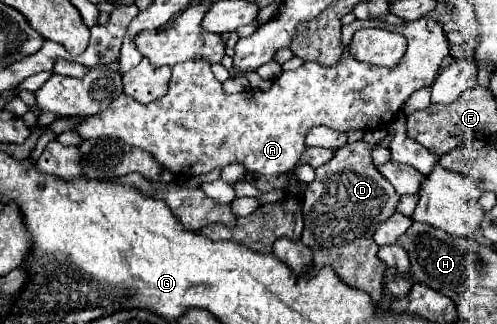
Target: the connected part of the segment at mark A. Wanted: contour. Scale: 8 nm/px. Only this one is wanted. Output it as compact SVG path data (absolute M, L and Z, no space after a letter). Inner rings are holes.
M422 17L412 23L402 23L402 25L388 25L382 21L370 21L370 19L358 21L356 19L354 23L342 27L341 40L344 55L336 65L324 67L320 63L306 61L296 71L282 71L282 75L273 82L268 91L250 89L250 91L242 91L236 95L228 95L228 93L224 93L222 83L212 75L208 61L190 59L186 63L178 63L172 67L170 89L164 97L160 97L148 105L142 105L136 99L132 99L130 95L122 93L114 103L110 103L110 107L106 111L88 117L80 127L76 127L76 131L84 139L102 137L102 135L120 137L128 145L148 151L152 157L158 159L158 163L162 163L172 173L180 173L182 177L204 175L216 167L224 169L228 163L234 163L234 161L242 163L252 173L280 175L280 173L288 173L296 167L302 151L306 149L306 133L308 133L308 129L312 129L316 125L326 125L326 127L340 132L347 132L350 129L366 131L372 127L388 125L416 89L432 85L432 81L436 79L436 73L442 67L442 61L450 53L444 29L442 29L440 21L436 21L434 17ZM373 27L392 29L406 38L406 52L396 67L390 69L390 67L376 67L376 65L360 63L348 53L348 45L352 43L354 33L358 29Z

